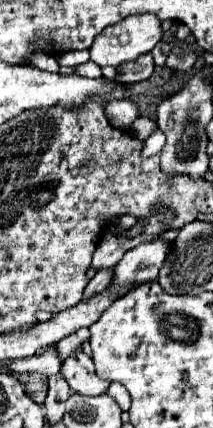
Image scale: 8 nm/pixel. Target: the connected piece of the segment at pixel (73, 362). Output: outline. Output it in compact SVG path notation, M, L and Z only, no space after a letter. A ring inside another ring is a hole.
M82 351L66 357L60 371L66 377L66 381L70 383L70 387L82 395L102 395L102 393L106 393L106 389L110 385L110 381L104 381L96 375L92 359Z

